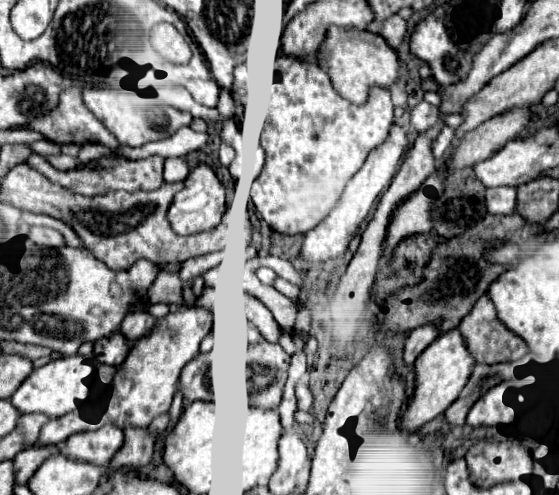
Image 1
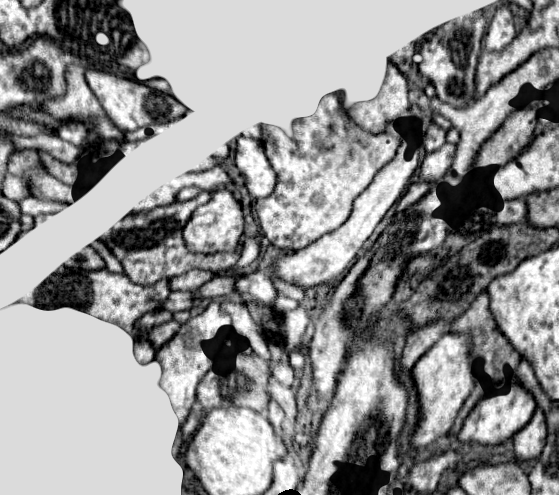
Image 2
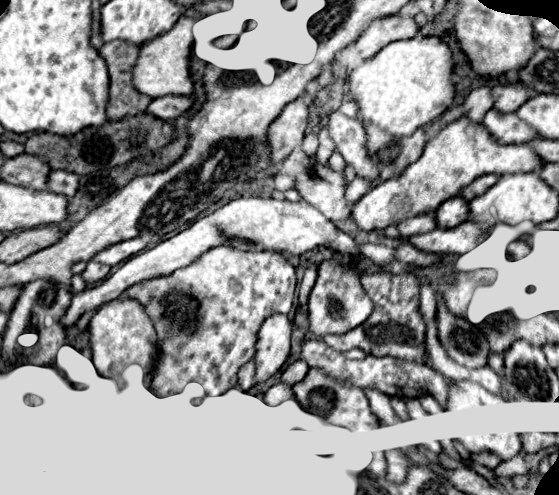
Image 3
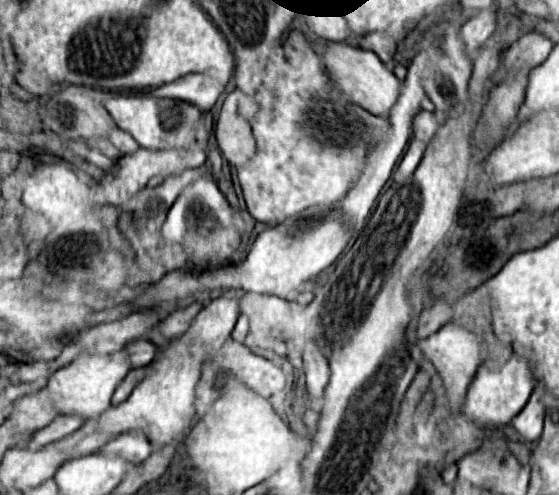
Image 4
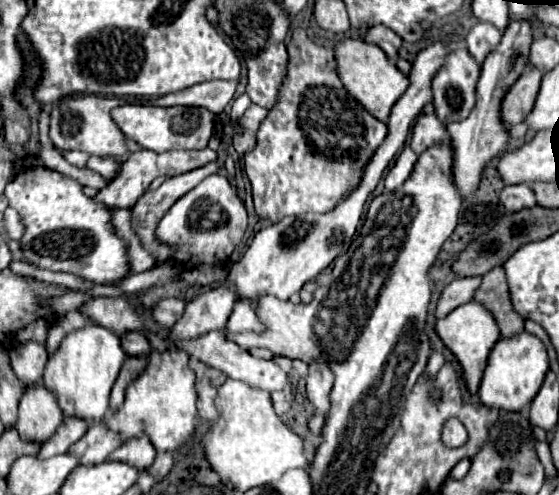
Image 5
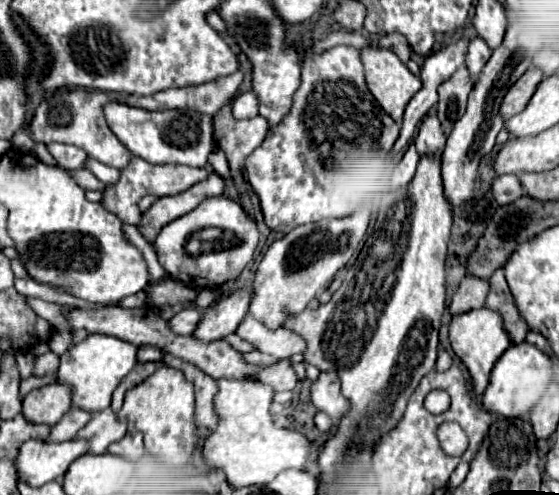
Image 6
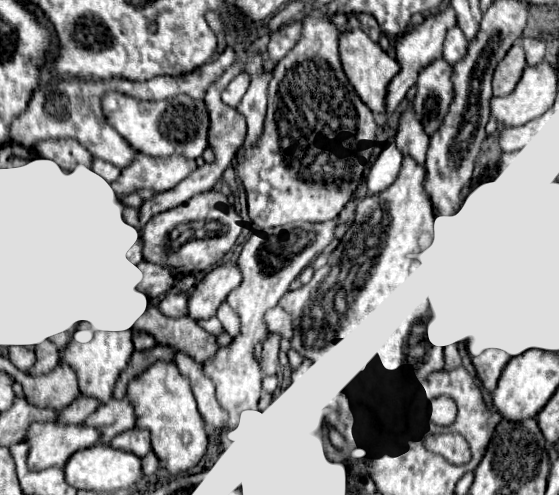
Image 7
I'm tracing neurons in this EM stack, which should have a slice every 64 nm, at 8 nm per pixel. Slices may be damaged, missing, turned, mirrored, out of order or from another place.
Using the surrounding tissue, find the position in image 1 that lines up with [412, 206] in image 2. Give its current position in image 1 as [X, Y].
[408, 188]

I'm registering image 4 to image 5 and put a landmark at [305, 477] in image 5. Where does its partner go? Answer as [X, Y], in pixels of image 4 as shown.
[304, 472]

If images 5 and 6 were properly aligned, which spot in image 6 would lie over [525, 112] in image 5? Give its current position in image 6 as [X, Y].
[514, 113]

